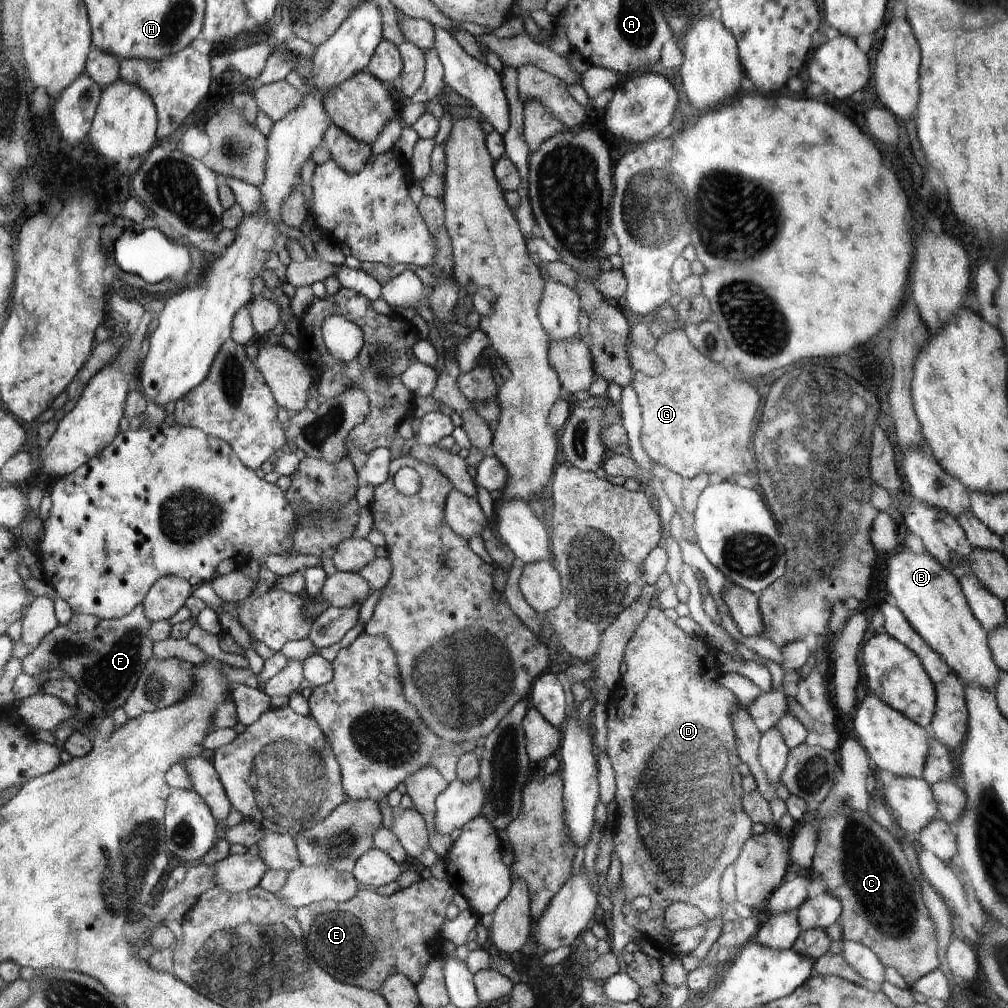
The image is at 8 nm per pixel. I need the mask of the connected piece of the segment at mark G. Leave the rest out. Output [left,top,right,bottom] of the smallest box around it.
[631,328,760,480]

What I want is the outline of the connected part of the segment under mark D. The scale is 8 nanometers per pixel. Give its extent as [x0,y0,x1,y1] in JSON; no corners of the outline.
[606,603,753,952]

